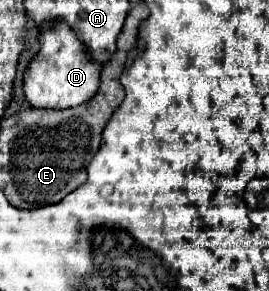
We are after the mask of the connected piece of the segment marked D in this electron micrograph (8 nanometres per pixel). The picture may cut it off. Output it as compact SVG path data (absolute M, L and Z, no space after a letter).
M63 20L37 28L39 50L23 74L23 92L33 108L73 108L95 96L99 88L101 64L95 62L75 32Z

